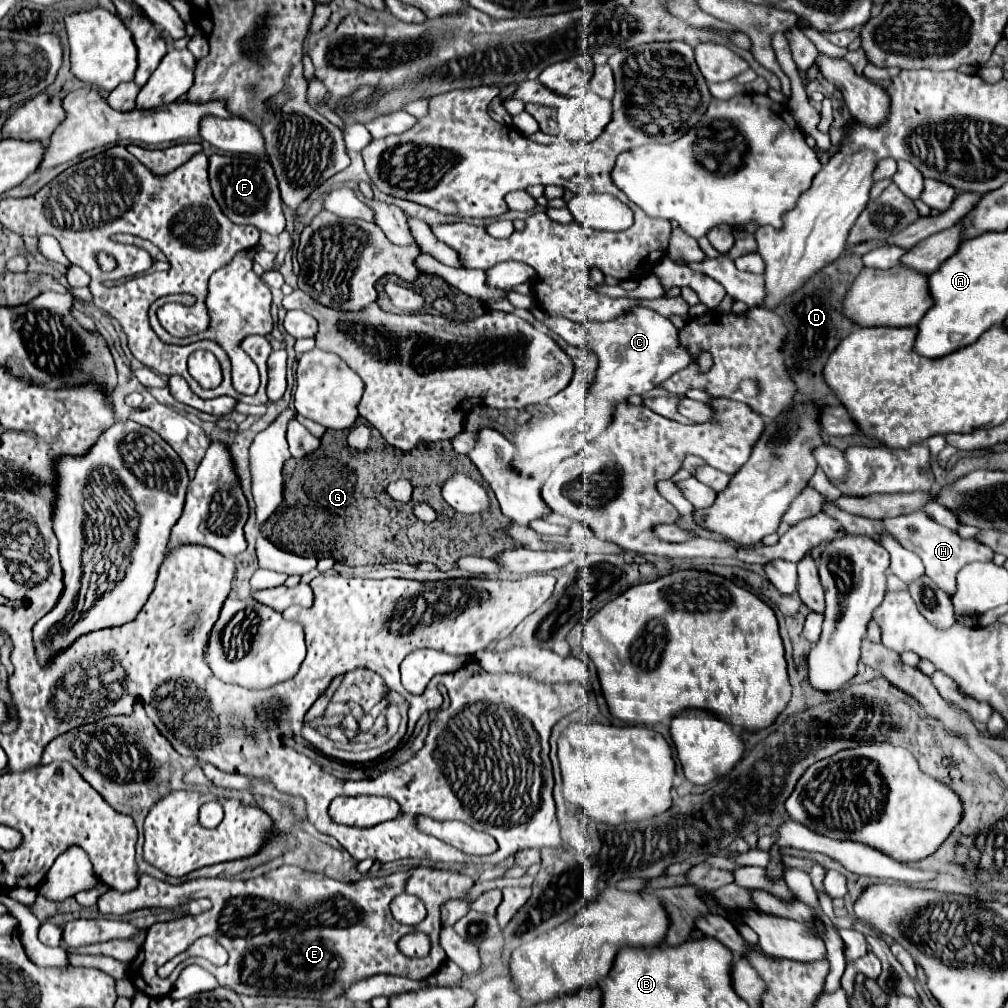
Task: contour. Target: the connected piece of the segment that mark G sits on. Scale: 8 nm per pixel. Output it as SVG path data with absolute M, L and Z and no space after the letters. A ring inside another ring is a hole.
M327 430L321 438L321 446L307 454L305 458L289 458L283 466L285 490L283 502L273 512L273 516L261 526L261 534L275 544L277 548L299 554L299 556L313 556L313 558L333 558L347 566L367 566L367 564L387 564L387 562L405 562L405 564L419 564L419 562L433 562L439 570L455 568L457 558L461 556L483 556L491 558L503 550L511 550L511 540L499 540L503 536L503 528L509 526L509 520L499 512L497 498L491 496L491 506L487 512L479 516L465 516L455 512L443 498L441 486L445 480L455 472L475 470L471 460L465 454L457 454L451 446L451 440L435 442L435 444L419 444L413 452L399 452L383 438L373 440L373 448L367 452L357 452L347 444L349 430ZM397 478L407 478L413 484L413 498L407 504L391 500L387 494L387 484ZM421 502L427 502L437 512L437 518L431 524L417 520L413 508Z

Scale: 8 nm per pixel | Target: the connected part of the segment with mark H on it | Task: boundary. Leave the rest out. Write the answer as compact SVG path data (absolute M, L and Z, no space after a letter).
M847 512L847 518L843 518L843 528L849 534L863 534L863 536L871 536L871 538L879 538L881 530L887 530L889 534L893 534L905 548L913 550L915 554L919 554L919 558L925 564L925 574L929 578L941 578L941 588L947 594L955 592L955 576L957 572L969 564L969 562L989 562L993 558L991 548L987 548L985 544L977 542L975 538L961 538L955 530L949 530L945 526L941 526L939 522L931 520L931 516L927 516L925 512L911 512L907 516L897 516L897 518L887 518L887 520L869 520L869 518L861 518L861 516L851 516Z

